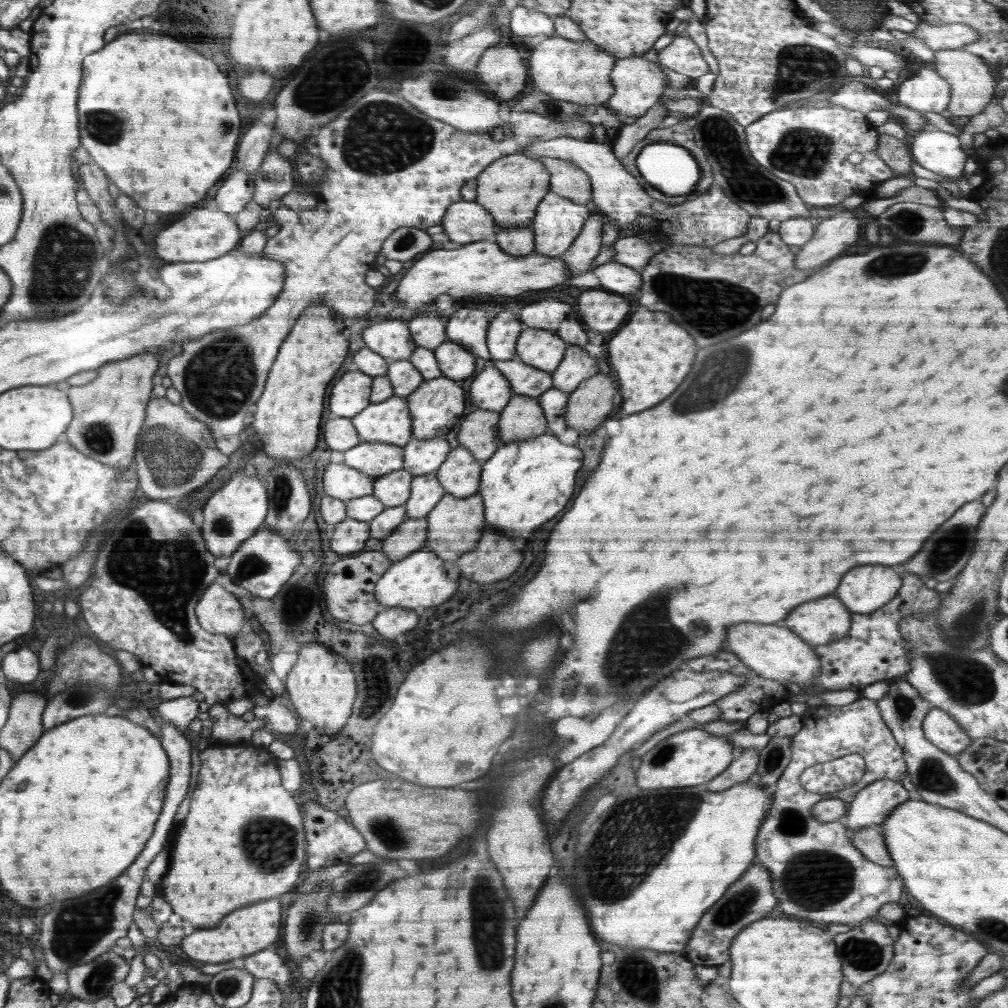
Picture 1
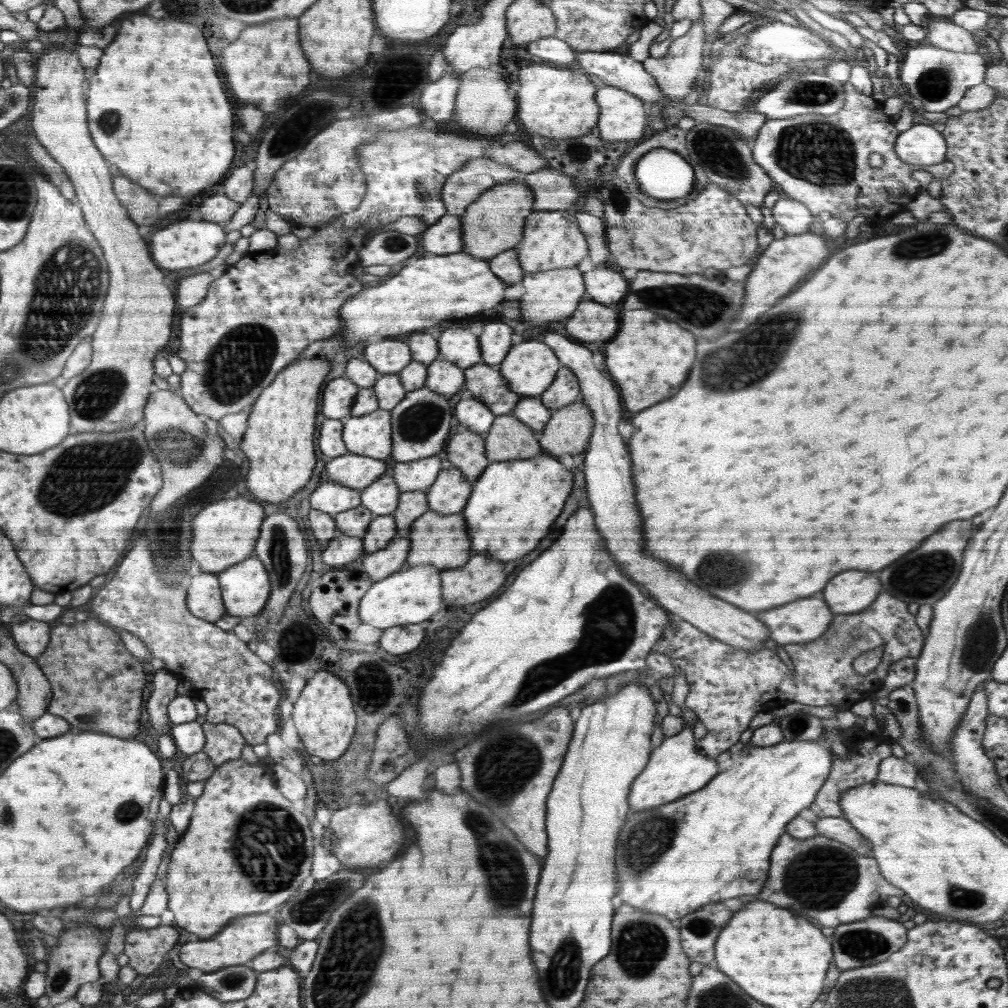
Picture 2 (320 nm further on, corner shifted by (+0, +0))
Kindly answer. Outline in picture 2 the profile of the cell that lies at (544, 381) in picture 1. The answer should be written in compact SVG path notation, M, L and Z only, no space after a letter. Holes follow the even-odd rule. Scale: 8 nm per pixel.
M476 363L463 369L466 390L472 392L473 398L483 402L488 409L498 415L508 415L522 397L507 387L507 382L498 366Z

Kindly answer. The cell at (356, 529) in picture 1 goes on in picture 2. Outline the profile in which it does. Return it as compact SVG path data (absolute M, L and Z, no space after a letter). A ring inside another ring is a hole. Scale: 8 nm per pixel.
M336 534L322 549L321 561L330 567L347 565L349 562L364 556L363 539L357 536Z

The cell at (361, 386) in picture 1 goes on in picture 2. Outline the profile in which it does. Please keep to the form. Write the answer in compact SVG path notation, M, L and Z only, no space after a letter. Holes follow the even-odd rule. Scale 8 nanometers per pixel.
M344 376L332 379L324 388L324 418L344 420L351 416L352 405L361 388Z

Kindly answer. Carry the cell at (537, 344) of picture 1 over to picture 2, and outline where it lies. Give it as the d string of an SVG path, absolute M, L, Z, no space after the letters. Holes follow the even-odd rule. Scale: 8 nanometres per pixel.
M524 340L511 346L498 369L507 387L524 398L540 396L552 384L561 366L544 341Z

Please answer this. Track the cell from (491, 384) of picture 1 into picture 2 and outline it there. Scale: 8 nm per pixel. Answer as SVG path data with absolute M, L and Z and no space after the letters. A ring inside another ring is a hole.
M473 397L459 401L454 414L461 430L471 430L482 436L489 432L496 418L488 406Z

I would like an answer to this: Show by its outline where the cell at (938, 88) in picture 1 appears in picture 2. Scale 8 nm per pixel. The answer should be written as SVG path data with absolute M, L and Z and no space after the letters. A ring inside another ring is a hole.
M927 43L910 47L900 63L899 78L911 97L922 102L928 112L945 112L956 106L969 88L984 83L988 62L979 53L952 52Z

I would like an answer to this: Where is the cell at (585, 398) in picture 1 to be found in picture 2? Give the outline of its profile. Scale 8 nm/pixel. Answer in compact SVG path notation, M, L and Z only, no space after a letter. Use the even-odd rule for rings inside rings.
M580 398L572 404L558 409L552 413L550 420L543 428L542 437L539 438L541 450L550 452L554 457L560 457L562 454L574 456L584 452L589 444L589 438L593 429L593 418L591 410L583 403Z

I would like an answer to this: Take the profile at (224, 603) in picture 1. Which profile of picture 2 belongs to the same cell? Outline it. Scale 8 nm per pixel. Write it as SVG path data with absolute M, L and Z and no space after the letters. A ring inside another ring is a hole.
M202 573L192 577L188 586L187 606L191 614L207 622L216 623L227 614L226 604L223 602L222 586L219 575Z

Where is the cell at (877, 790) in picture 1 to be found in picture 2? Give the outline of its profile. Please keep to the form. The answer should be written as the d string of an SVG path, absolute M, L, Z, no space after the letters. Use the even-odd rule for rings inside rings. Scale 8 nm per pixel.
M894 755L879 764L877 780L886 784L914 788L920 786L917 768L905 758Z

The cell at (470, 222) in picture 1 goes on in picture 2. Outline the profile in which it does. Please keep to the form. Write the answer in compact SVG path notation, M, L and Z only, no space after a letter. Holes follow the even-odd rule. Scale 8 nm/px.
M446 214L422 233L422 246L429 254L460 253L462 239L461 217Z

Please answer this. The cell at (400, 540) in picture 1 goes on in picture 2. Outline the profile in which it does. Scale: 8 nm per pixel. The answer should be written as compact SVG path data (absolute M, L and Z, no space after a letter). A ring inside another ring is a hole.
M395 537L386 548L365 554L362 568L373 583L380 582L405 567L410 547L409 537Z

